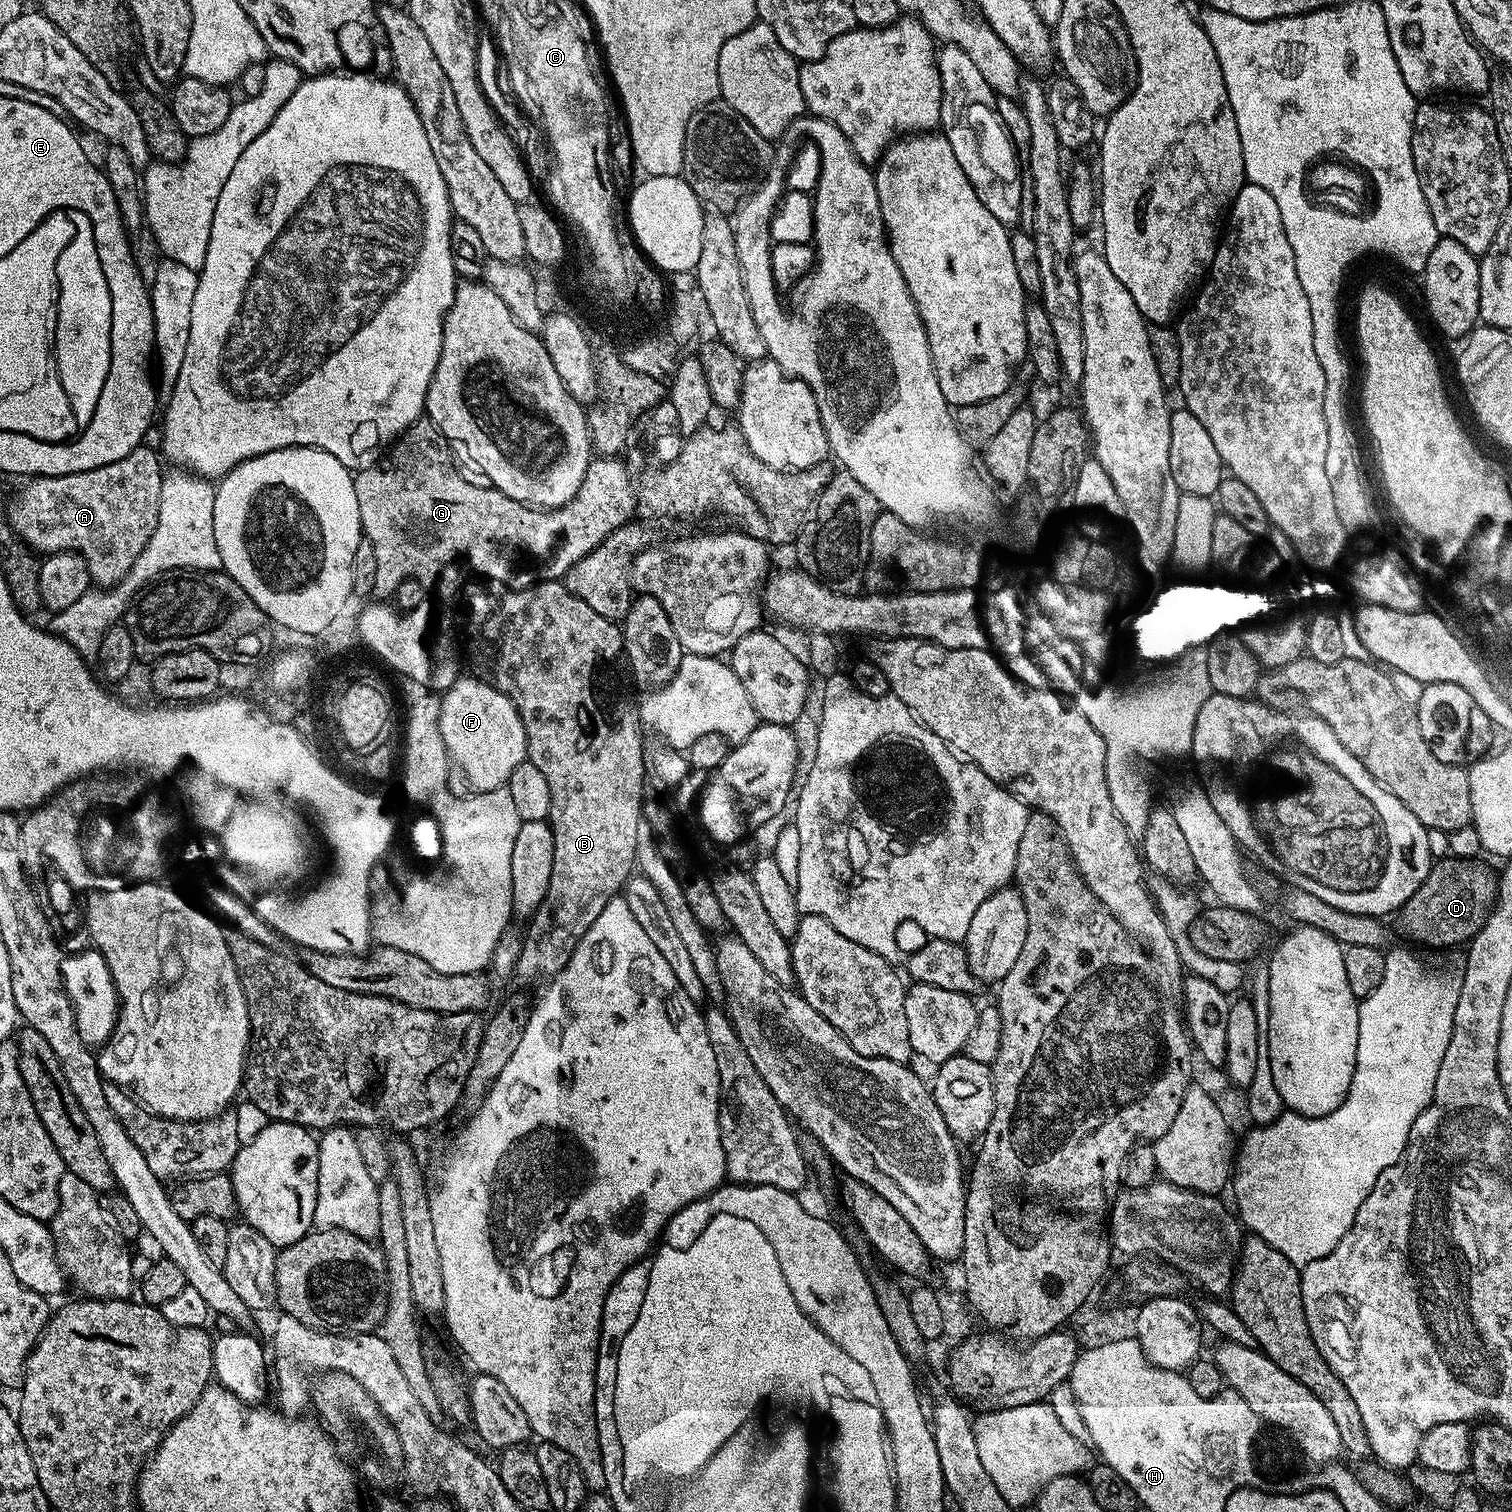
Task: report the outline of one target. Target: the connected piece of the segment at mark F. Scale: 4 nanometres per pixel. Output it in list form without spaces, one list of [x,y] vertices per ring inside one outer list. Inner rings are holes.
[[[467,675],[457,678],[451,686],[443,689],[442,695],[439,697],[438,730],[449,763],[446,784],[454,796],[486,794],[490,790],[505,787],[510,774],[528,758],[526,732],[520,715],[508,696],[497,692],[491,683],[485,682],[475,675]]]

